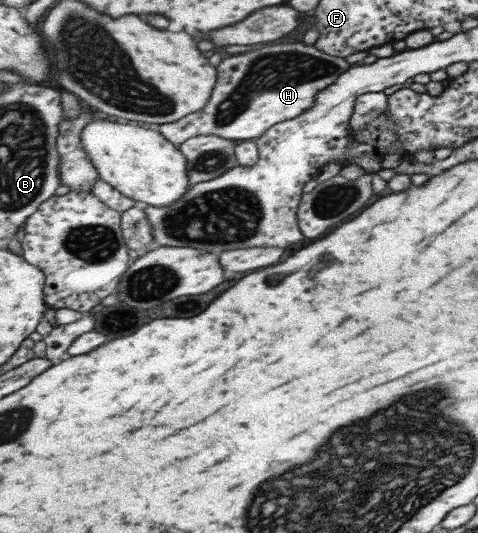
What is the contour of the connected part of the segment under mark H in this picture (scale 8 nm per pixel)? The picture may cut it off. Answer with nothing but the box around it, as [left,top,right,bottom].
[156,42,349,146]

